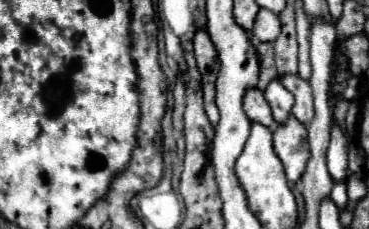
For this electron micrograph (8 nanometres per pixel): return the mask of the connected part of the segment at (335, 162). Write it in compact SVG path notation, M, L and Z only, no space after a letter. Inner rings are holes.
M333 122L331 142L329 142L329 150L327 150L327 168L329 168L329 174L333 176L335 182L345 180L349 174L347 152L349 152L349 140L347 140L345 132L341 130L341 126L337 126Z

